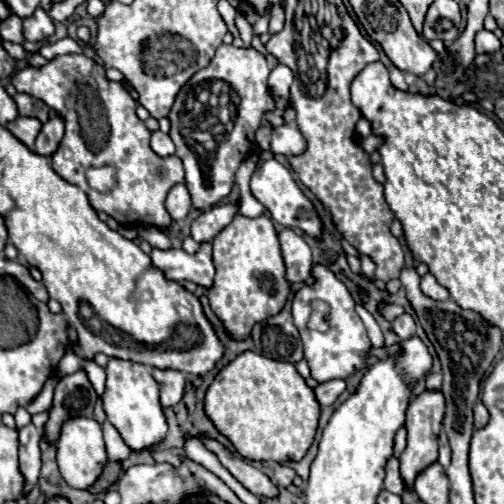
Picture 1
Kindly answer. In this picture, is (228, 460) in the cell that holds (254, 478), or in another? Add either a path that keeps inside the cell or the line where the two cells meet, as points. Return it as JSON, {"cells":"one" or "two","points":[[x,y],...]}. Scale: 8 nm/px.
{"cells":"one","points":[[240,473]]}

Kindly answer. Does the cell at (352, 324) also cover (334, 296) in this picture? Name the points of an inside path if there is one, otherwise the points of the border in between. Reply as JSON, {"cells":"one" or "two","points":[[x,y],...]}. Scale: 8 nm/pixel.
{"cells":"one","points":[[337,306]]}

